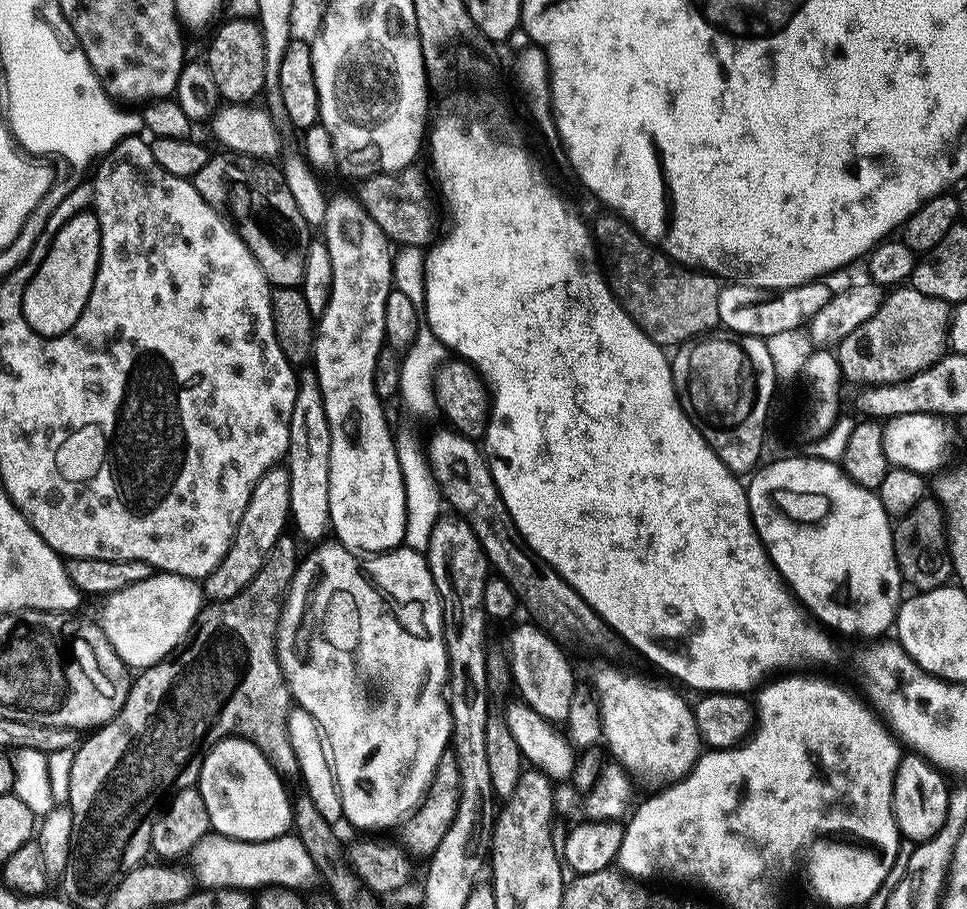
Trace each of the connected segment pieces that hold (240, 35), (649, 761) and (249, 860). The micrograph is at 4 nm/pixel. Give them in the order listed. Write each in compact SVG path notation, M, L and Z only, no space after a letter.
M232 18L229 24L221 26L212 45L208 48L206 63L212 71L214 86L218 86L221 101L247 105L264 88L266 81L266 57L264 55L264 34L259 23L251 19Z
M612 670L597 674L594 690L600 705L603 739L608 739L609 750L620 756L619 763L633 777L649 776L652 790L660 790L692 771L702 755L702 737L693 709L678 693L631 680Z
M209 834L196 843L190 853L192 872L195 883L204 890L217 888L242 888L245 890L259 890L269 886L277 888L303 889L303 884L308 884L317 875L314 862L306 850L304 843L295 834L276 836L272 840L235 840L229 836Z

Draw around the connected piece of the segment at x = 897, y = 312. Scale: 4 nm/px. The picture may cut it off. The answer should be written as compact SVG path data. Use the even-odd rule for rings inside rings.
M900 286L891 292L885 297L879 310L866 322L862 322L862 326L855 328L845 340L840 341L835 349L834 355L840 363L841 377L847 383L849 380L852 384L860 384L859 386L898 384L926 370L949 351L950 305L945 300L930 298L911 286Z

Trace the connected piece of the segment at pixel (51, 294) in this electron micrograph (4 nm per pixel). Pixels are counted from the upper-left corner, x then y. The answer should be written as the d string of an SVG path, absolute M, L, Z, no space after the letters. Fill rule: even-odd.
M95 211L80 212L72 216L52 236L48 253L40 260L36 273L27 277L22 298L22 310L26 322L45 338L66 334L78 322L90 290L94 286L96 271L100 265L100 223Z

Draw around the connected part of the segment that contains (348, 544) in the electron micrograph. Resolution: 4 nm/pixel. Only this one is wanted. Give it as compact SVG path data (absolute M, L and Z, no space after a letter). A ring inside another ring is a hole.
M340 196L334 199L328 205L328 212L325 214L325 220L322 225L322 239L330 250L330 266L332 267L332 293L328 299L328 305L324 311L324 315L319 317L318 331L314 336L314 371L320 382L322 390L322 398L326 406L326 418L330 422L330 482L328 483L328 519L330 521L331 531L336 532L335 539L344 547L353 550L359 550L364 554L383 554L393 548L399 548L404 544L404 531L406 530L406 502L404 501L404 479L402 478L402 470L398 462L397 441L392 441L392 432L388 429L388 420L384 417L385 405L378 398L378 394L374 390L374 366L381 348L385 347L384 338L384 311L386 310L386 298L394 290L393 283L393 249L390 247L390 240L384 235L378 222L373 218L371 211L364 206L359 199L351 200L348 196Z

